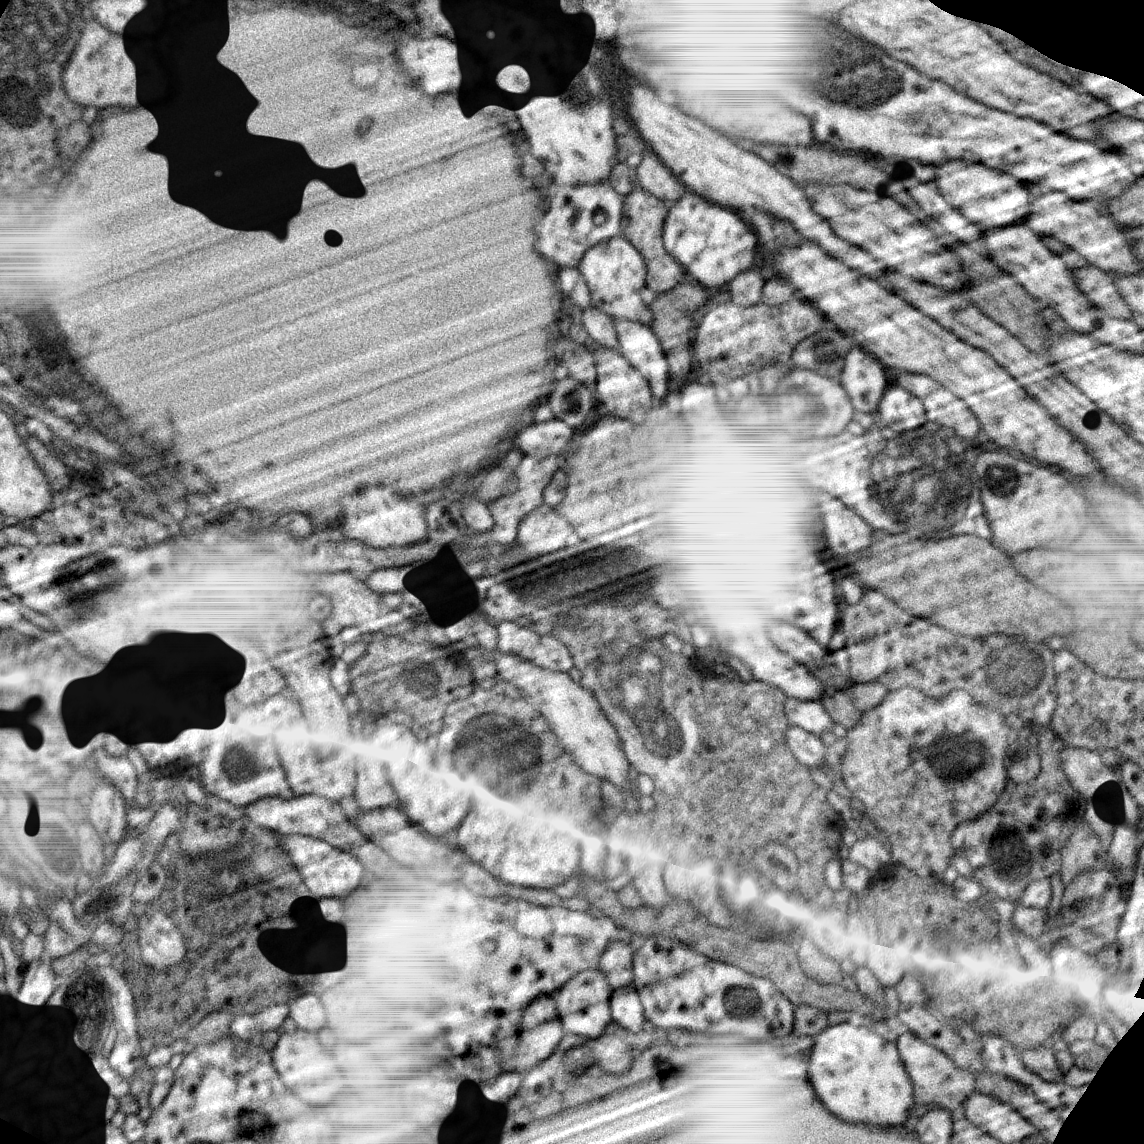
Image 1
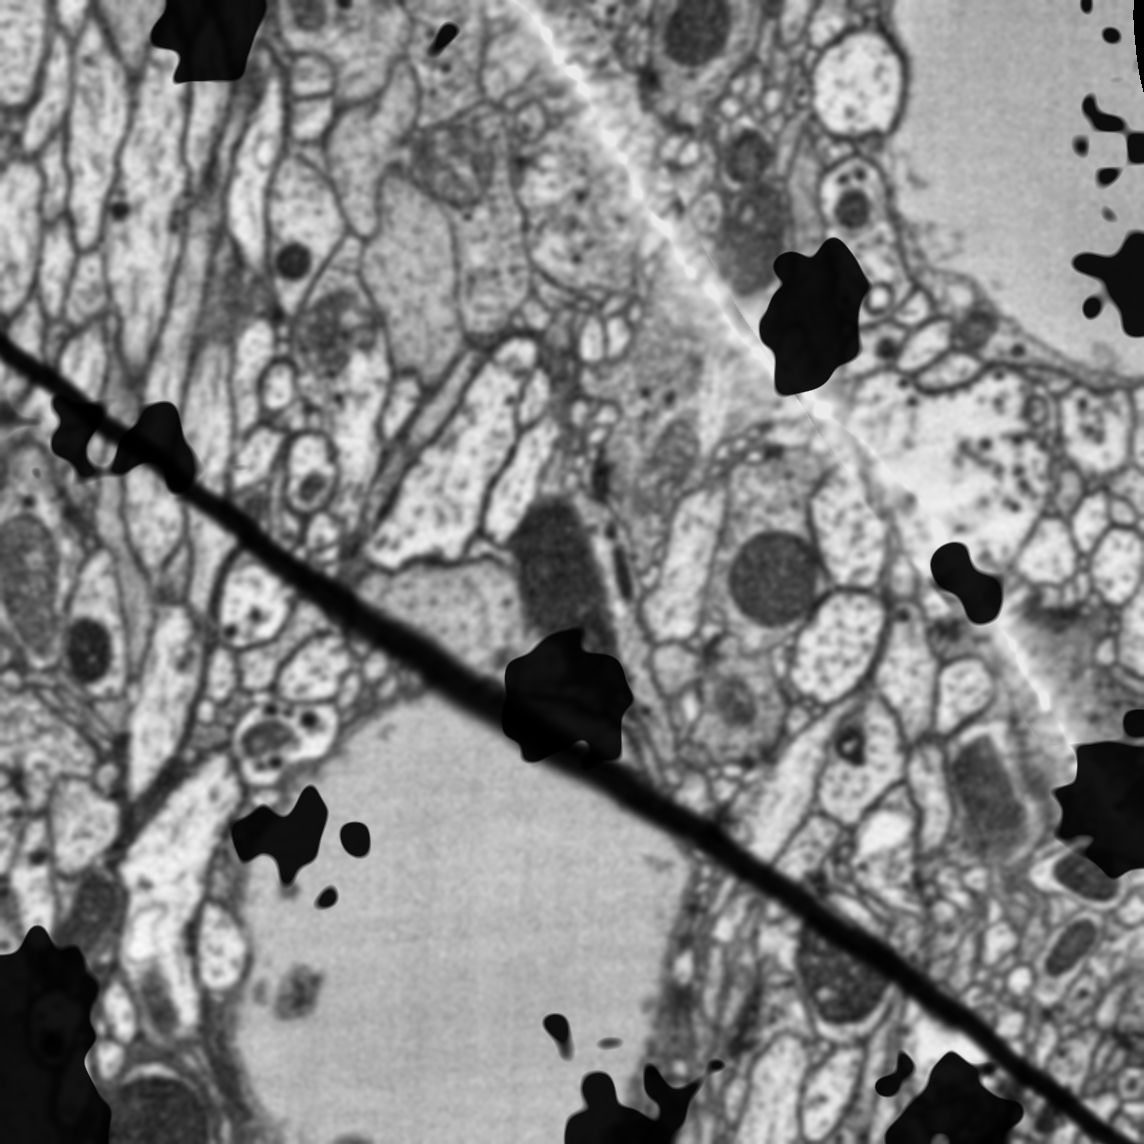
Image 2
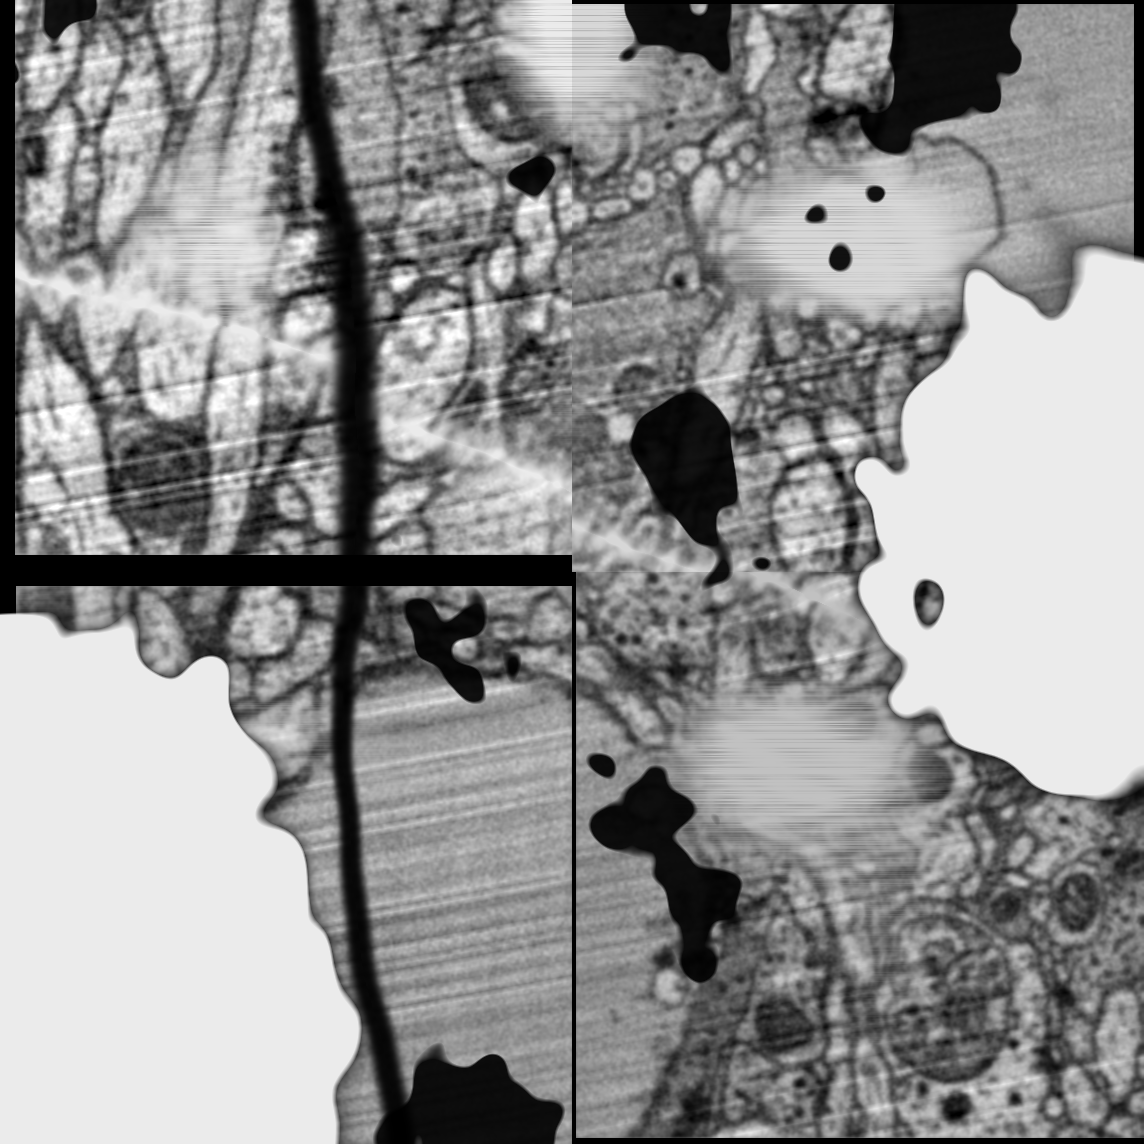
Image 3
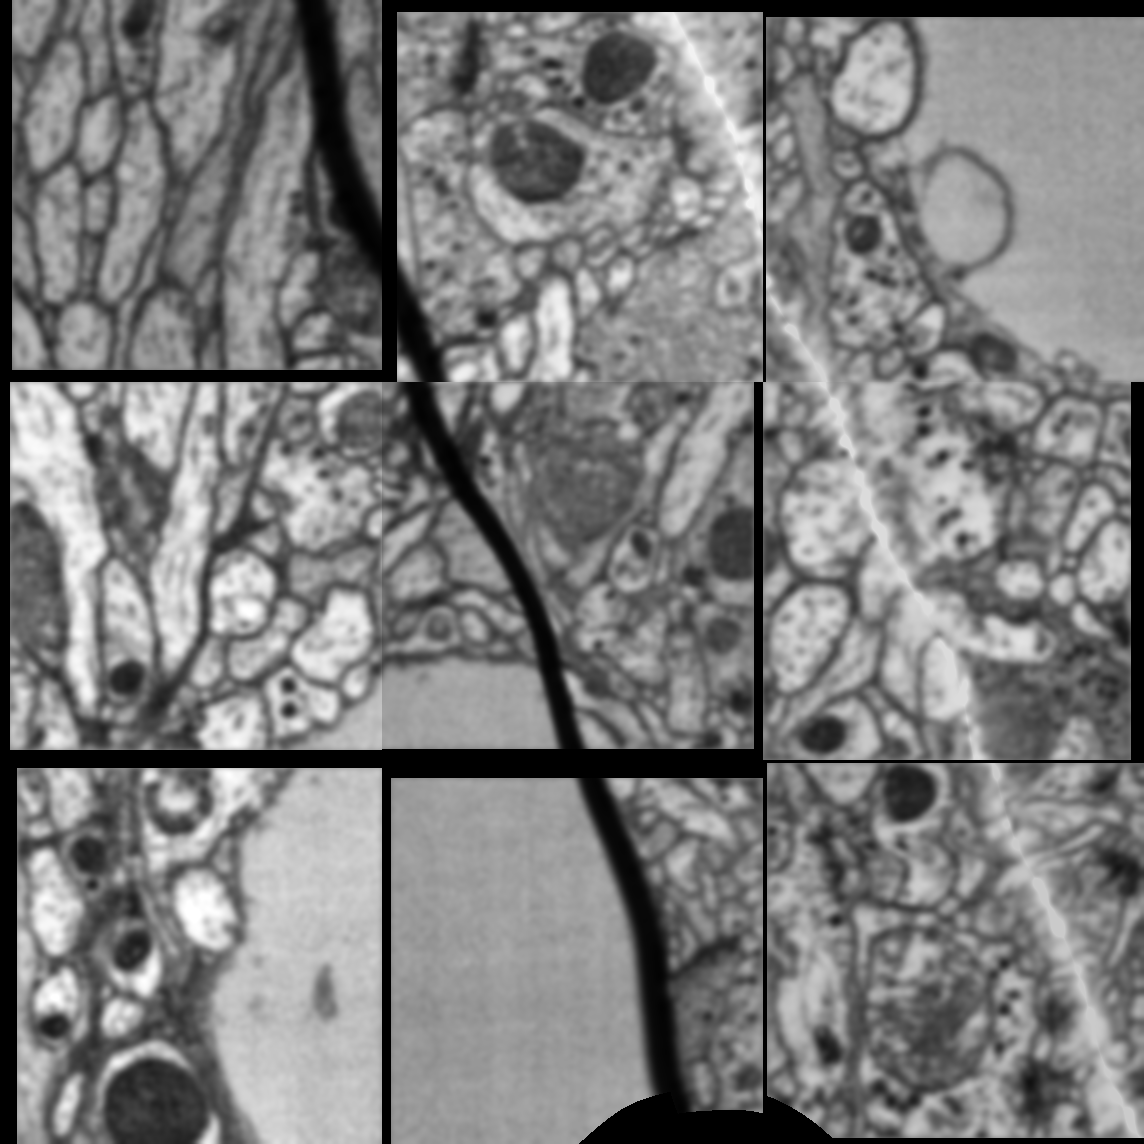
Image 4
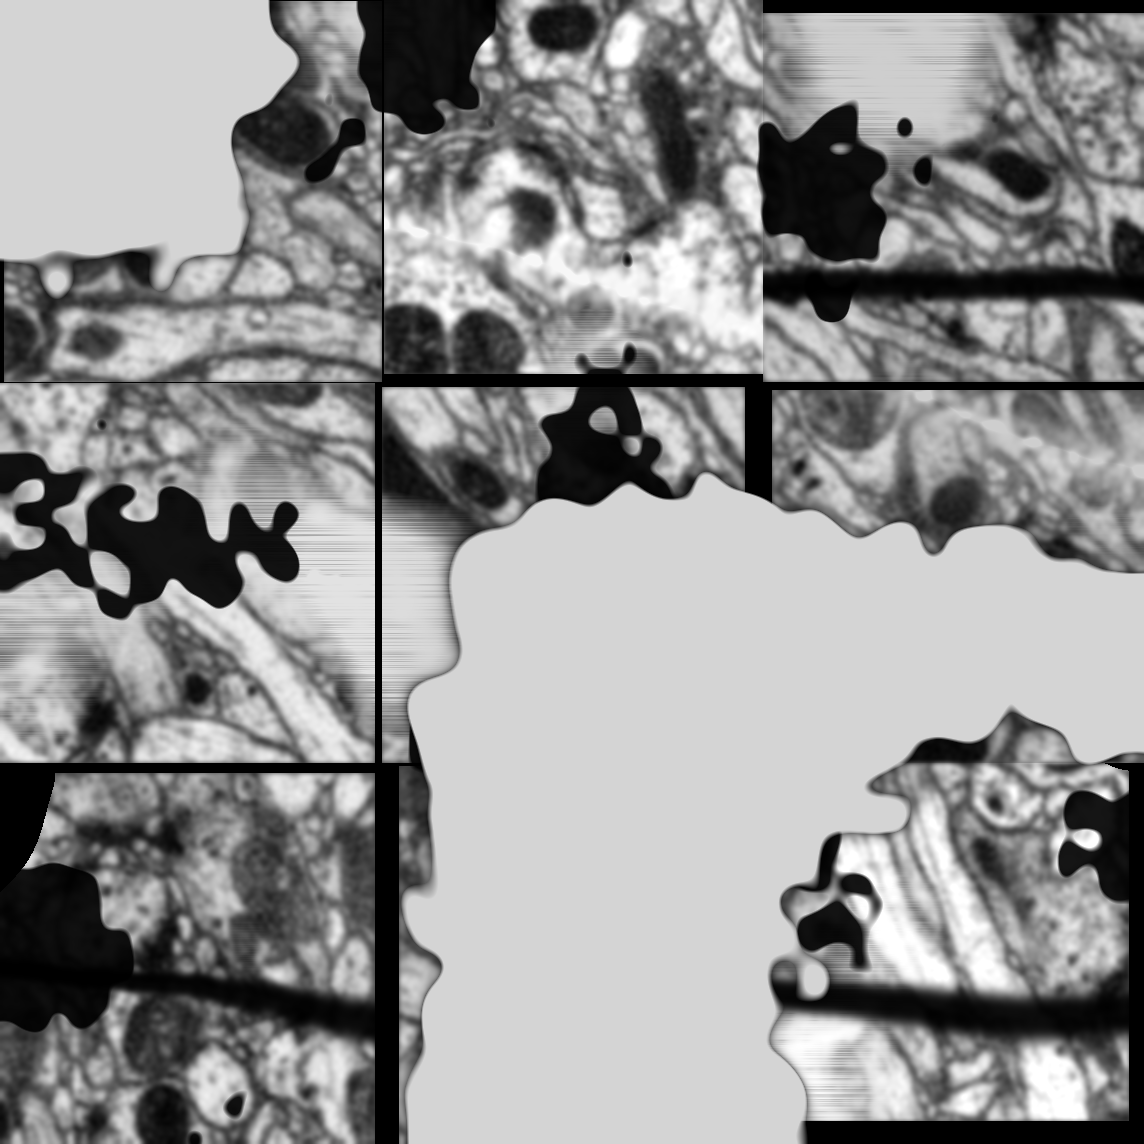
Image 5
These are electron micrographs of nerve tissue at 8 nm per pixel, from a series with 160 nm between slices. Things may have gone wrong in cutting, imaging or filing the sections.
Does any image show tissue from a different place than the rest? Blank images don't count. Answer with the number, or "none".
5

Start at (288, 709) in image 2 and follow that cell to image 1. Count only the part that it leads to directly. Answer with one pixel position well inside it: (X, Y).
(579, 216)

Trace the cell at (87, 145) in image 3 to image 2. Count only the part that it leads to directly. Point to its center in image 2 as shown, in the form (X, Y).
(87, 298)

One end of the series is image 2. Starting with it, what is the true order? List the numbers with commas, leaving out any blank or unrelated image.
2, 1, 4, 3

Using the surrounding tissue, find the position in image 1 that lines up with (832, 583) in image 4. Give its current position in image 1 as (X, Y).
(453, 820)

